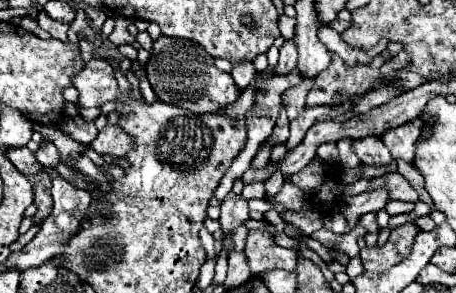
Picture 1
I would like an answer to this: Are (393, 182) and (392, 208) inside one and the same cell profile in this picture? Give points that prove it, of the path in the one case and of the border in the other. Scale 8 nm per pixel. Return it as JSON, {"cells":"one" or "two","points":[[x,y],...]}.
{"cells":"two","points":[[390,198],[397,201],[406,201],[414,204]]}

